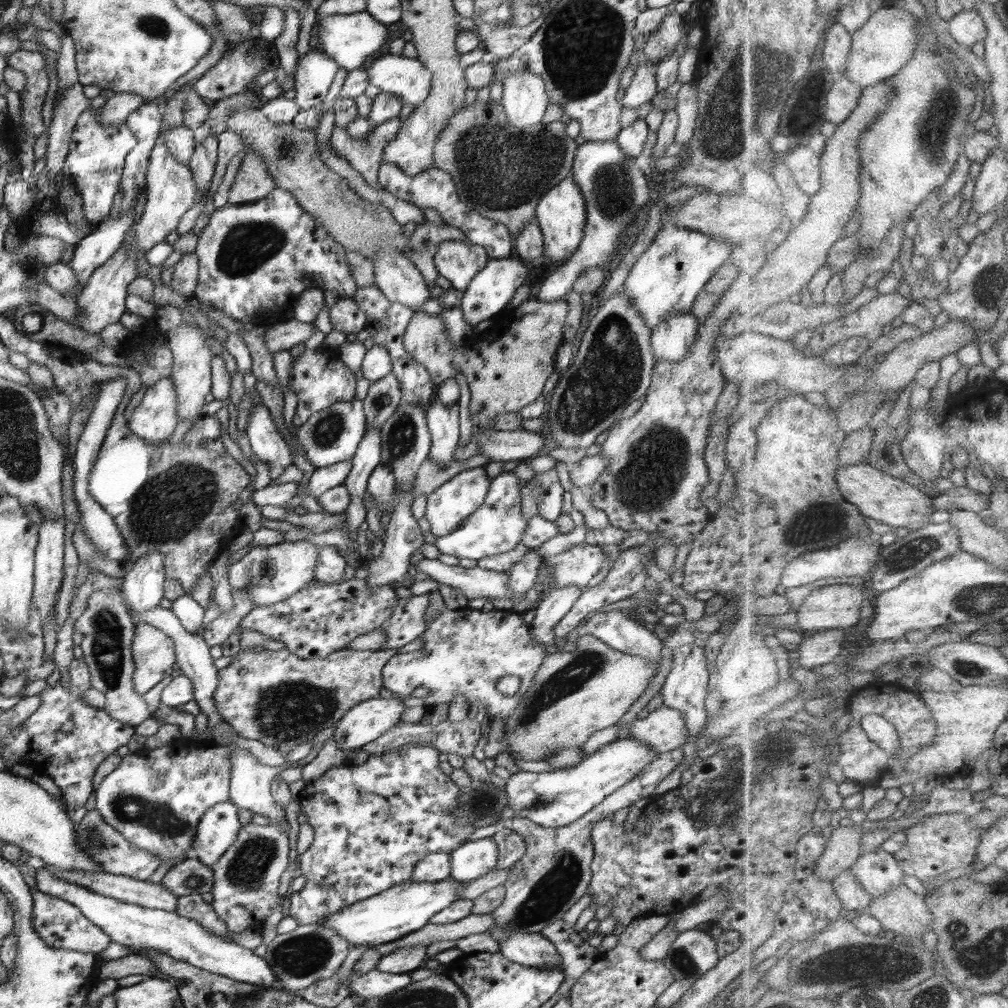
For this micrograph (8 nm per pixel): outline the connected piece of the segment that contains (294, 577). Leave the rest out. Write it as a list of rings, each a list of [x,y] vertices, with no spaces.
[[[283,542],[274,546],[253,546],[242,559],[228,569],[228,580],[233,590],[249,592],[253,608],[276,604],[306,587],[315,580],[319,547],[312,542]]]

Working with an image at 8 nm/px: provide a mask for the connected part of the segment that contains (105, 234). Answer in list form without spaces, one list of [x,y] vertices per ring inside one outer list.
[[[134,207],[118,218],[106,218],[98,223],[97,229],[75,244],[74,256],[68,266],[74,270],[80,286],[84,286],[90,276],[112,258],[112,254],[125,242],[133,222]]]

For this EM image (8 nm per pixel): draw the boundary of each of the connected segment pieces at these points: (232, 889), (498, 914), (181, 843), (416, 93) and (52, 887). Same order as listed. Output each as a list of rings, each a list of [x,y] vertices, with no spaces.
[[[286,822],[276,826],[242,825],[234,844],[211,866],[214,874],[211,905],[228,930],[240,934],[248,928],[257,929],[280,904],[280,879],[286,867],[293,864],[288,839],[290,829]]]
[[[684,746],[671,752],[658,754],[658,757],[648,764],[648,767],[644,767],[644,770],[624,784],[622,789],[610,794],[596,808],[592,808],[586,816],[578,818],[569,826],[546,828],[517,815],[508,820],[502,820],[501,826],[510,828],[514,833],[526,839],[527,849],[524,856],[510,868],[510,875],[504,884],[506,890],[504,901],[491,912],[495,923],[486,931],[494,940],[500,942],[516,931],[542,932],[545,926],[560,920],[569,908],[572,908],[588,893],[594,856],[591,839],[594,824],[606,819],[610,813],[630,807],[642,797],[653,800],[658,785],[682,763],[684,759],[682,748]]]
[[[222,744],[212,747],[195,747],[184,752],[176,745],[167,745],[152,749],[148,756],[136,756],[129,753],[122,758],[121,764],[110,772],[100,786],[95,788],[96,811],[100,813],[104,823],[108,823],[134,846],[147,850],[161,858],[161,862],[178,858],[182,860],[184,853],[191,858],[196,827],[206,811],[216,804],[228,802],[230,772],[230,749]]]
[[[384,52],[368,62],[366,72],[371,84],[380,88],[382,93],[401,97],[404,104],[421,106],[429,95],[432,74],[418,59]]]
[[[46,866],[36,870],[35,878],[36,888],[40,890],[40,892],[50,894],[50,896],[60,898],[61,900],[66,900],[66,902],[79,908],[80,912],[82,912],[92,924],[101,928],[110,937],[111,942],[118,942],[118,944],[128,946],[128,948],[156,949],[173,956],[175,959],[186,961],[188,964],[201,968],[202,970],[227,976],[233,981],[250,982],[256,986],[263,986],[265,989],[277,987],[286,989],[282,988],[282,986],[277,986],[277,984],[279,984],[277,976],[269,967],[268,961],[266,961],[264,957],[257,956],[254,954],[253,950],[242,947],[234,941],[208,932],[208,930],[206,930],[199,922],[188,920],[187,918],[176,914],[176,911],[170,912],[164,909],[156,910],[155,908],[146,908],[144,906],[138,906],[137,904],[116,900],[116,898],[96,894],[96,892],[92,892],[92,890],[80,886],[80,884],[74,884],[74,882],[62,880],[62,878],[56,878],[56,876],[52,874],[52,871],[49,871]]]

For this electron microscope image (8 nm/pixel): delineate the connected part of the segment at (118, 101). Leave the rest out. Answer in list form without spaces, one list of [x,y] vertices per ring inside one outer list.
[[[115,92],[101,108],[100,122],[103,125],[125,123],[130,114],[145,102],[145,98],[136,93]]]

